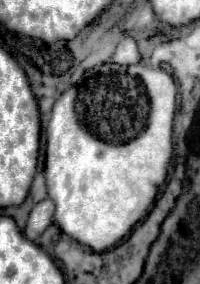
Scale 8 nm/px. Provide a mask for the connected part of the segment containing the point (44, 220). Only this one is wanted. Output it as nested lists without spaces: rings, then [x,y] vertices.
[[[44,199],[40,203],[36,203],[30,211],[30,217],[28,217],[28,223],[26,223],[26,229],[24,229],[24,235],[30,239],[30,241],[38,241],[40,235],[48,229],[48,225],[52,223],[52,215],[54,215],[54,205],[52,205],[52,199]]]

